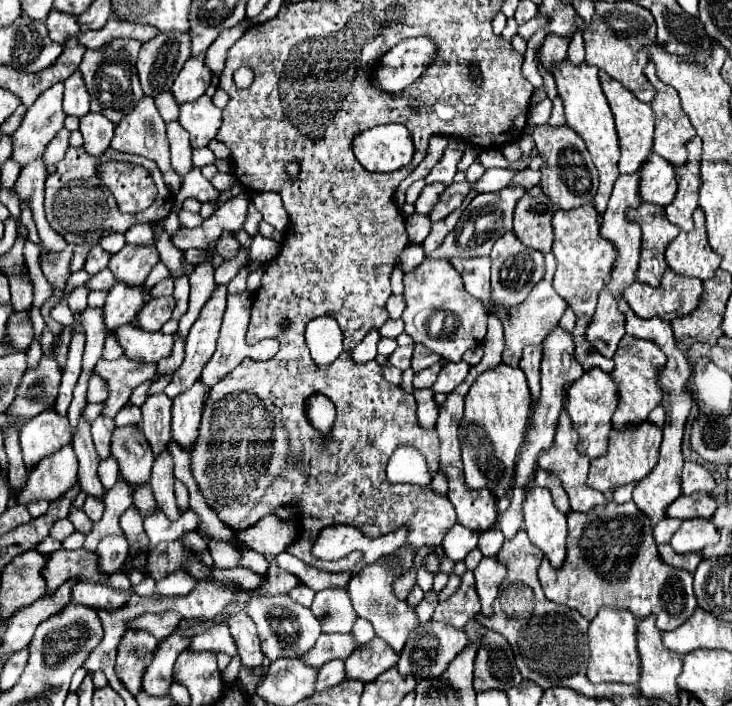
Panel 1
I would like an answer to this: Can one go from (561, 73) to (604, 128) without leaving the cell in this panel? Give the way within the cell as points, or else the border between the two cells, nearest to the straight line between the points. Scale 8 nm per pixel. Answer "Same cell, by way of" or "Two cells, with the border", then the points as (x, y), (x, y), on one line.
Same cell, by way of (579, 103)

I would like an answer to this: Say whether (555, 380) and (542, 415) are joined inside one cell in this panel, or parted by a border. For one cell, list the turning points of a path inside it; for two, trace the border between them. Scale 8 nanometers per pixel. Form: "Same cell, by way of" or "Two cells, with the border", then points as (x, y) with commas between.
Same cell, by way of (548, 398)

